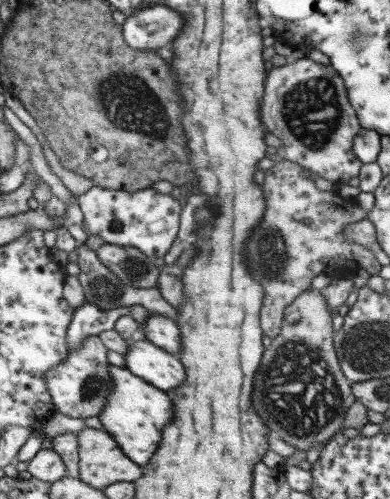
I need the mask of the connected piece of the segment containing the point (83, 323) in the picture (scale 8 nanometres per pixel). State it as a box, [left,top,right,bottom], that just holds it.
[68,300,129,351]

